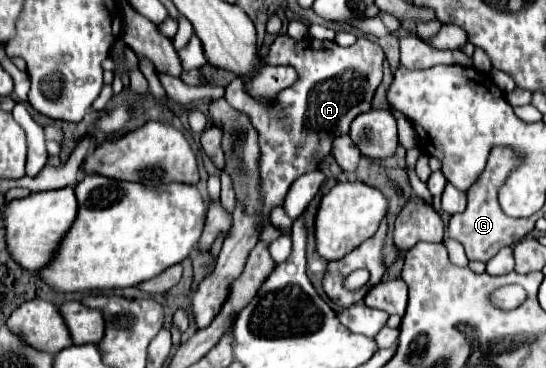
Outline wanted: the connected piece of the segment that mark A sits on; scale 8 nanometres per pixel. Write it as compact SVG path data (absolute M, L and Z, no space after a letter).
M278 35L274 43L270 45L270 53L266 55L266 63L270 65L290 65L298 71L298 79L294 85L284 89L272 105L266 105L262 101L252 99L246 89L244 89L244 79L234 79L226 87L224 99L232 105L238 107L240 111L246 111L258 129L260 135L260 149L262 149L262 159L260 159L260 177L262 177L262 197L264 197L264 209L262 215L270 217L270 211L278 205L284 203L284 197L300 175L314 171L320 167L320 163L330 155L332 149L332 139L334 135L344 135L350 129L350 123L354 121L356 115L366 113L372 109L372 97L376 87L382 81L382 63L384 63L384 51L378 43L358 37L354 45L350 47L340 47L334 41L318 41L310 35L304 39L296 41L288 35Z

